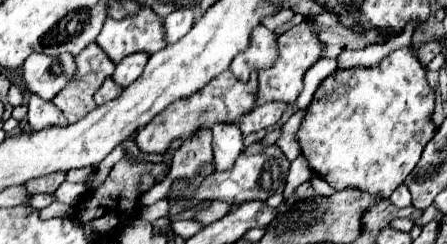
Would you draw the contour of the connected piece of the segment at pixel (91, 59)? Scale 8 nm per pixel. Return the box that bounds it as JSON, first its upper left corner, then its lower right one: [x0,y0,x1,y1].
[52,43,114,123]

